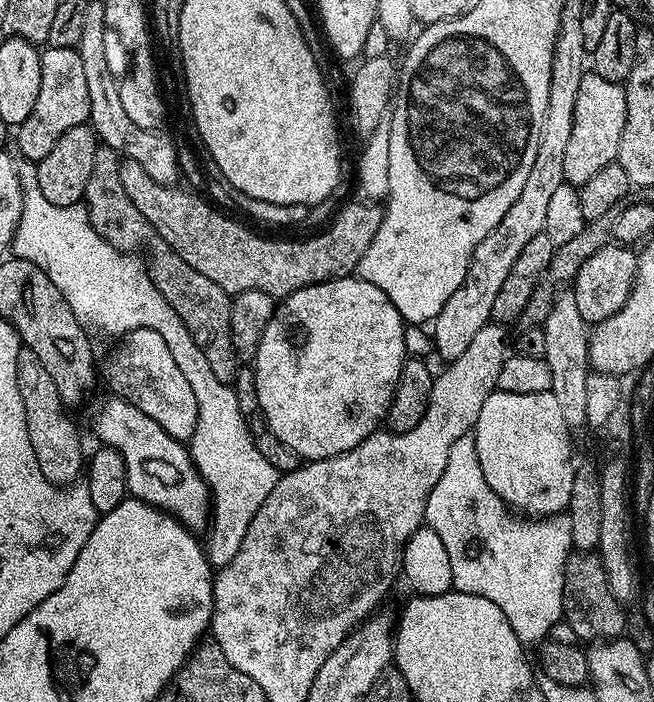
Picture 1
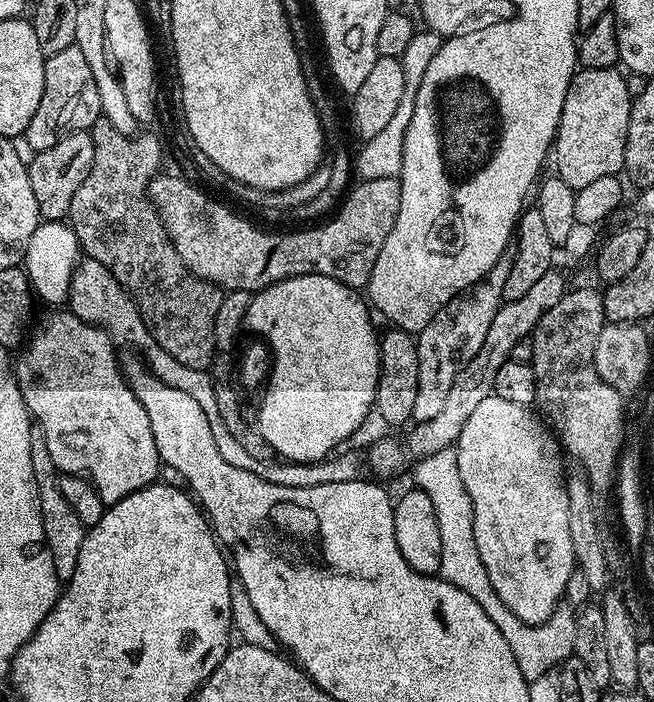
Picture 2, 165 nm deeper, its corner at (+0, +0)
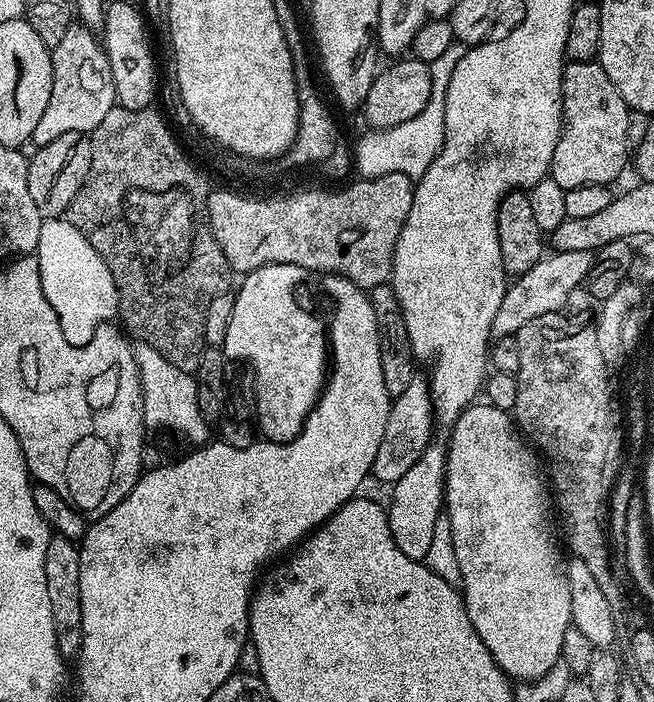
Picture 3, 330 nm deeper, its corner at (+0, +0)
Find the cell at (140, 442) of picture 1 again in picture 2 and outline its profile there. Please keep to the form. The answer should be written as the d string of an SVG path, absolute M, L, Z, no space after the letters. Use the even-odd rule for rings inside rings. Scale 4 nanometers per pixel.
M56 310L53 312L56 313L53 316L46 317L40 329L33 336L31 333L27 337L26 343L19 349L18 355L20 357L15 357L14 360L16 381L22 392L24 407L29 417L34 421L35 427L42 430L42 434L46 438L46 450L50 450L50 458L54 462L56 471L69 476L84 476L86 473L87 479L91 480L93 486L98 490L98 498L102 498L104 505L117 504L122 498L157 483L161 463L158 446L154 446L154 430L150 430L150 418L146 418L146 410L142 410L142 402L138 402L134 390L130 390L130 386L125 382L123 371L118 370L118 356L116 360L118 348L107 331L97 324L86 323L70 310Z

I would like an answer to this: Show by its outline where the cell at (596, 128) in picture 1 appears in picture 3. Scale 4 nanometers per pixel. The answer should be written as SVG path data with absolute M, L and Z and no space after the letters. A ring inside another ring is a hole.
M574 60L564 65L562 78L562 123L550 178L565 190L574 186L611 185L630 164L627 102L606 78L606 70L596 60Z

